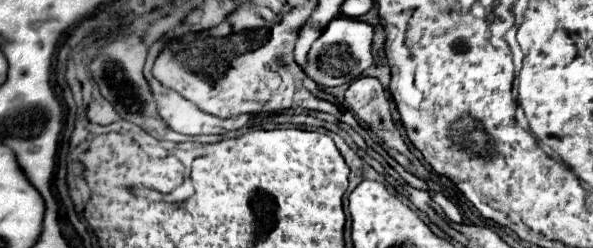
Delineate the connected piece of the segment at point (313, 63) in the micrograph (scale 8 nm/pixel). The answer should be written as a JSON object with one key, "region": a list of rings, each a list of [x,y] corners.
{"region":[[[336,16],[322,32],[322,36],[314,42],[308,56],[306,74],[320,86],[340,86],[354,82],[374,62],[372,38],[374,38],[374,28],[368,22],[348,16]]]}

